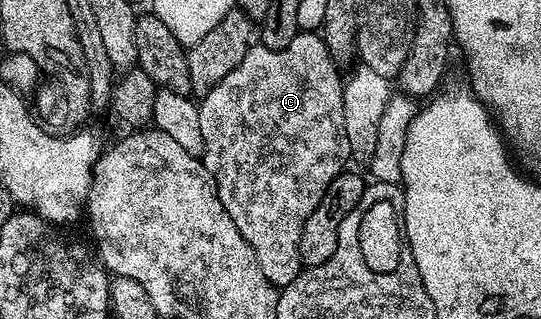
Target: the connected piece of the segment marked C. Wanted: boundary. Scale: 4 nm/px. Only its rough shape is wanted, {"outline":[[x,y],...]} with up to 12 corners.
{"outline":[[322,37],[253,44],[201,157],[276,288],[351,158]]}

